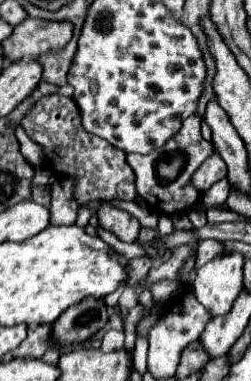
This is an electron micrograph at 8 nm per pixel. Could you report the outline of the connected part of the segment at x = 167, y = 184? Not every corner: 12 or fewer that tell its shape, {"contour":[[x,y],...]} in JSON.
{"contour":[[201,117],[147,155],[127,155],[149,209],[173,215],[193,209],[191,185],[213,145]]}

